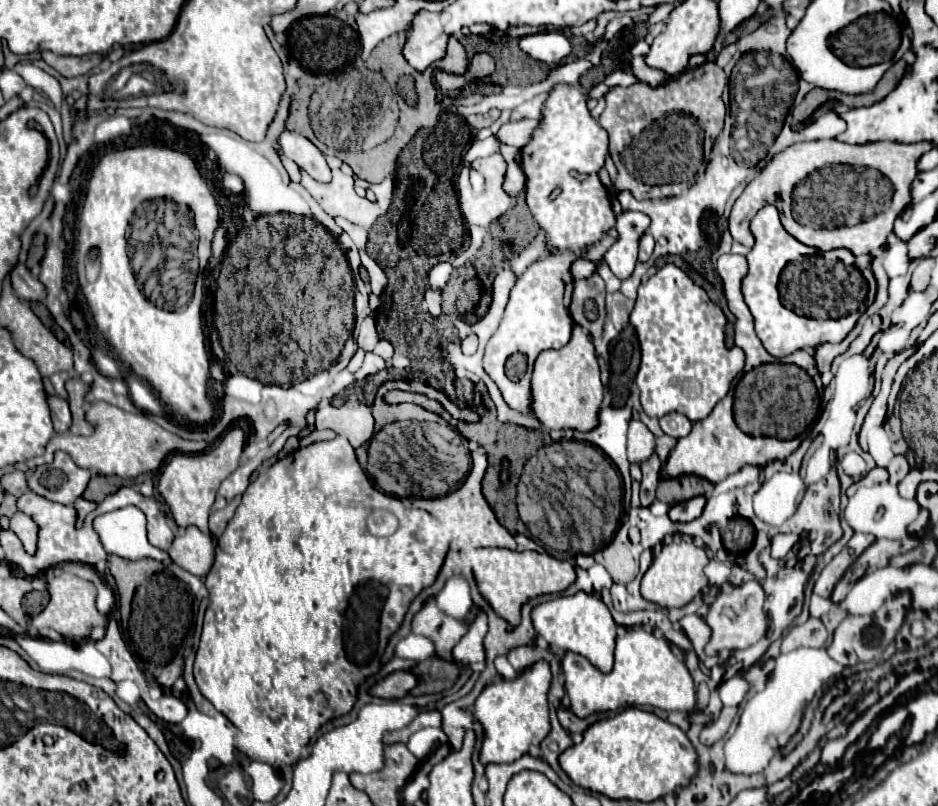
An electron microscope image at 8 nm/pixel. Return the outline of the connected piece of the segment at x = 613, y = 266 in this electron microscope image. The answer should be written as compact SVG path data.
M622 212L616 220L618 240L602 256L602 264L608 264L610 270L620 278L628 278L638 260L640 236L650 228L650 218L642 212Z

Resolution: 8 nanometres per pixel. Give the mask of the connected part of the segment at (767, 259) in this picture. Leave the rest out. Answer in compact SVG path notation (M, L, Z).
M764 206L762 210L758 210L758 214L752 218L750 230L756 238L756 244L752 246L752 250L746 256L748 258L748 274L742 280L742 294L744 294L744 302L748 304L748 308L754 316L756 334L758 334L760 342L764 344L764 348L774 358L782 358L800 348L808 348L808 346L818 348L820 344L824 343L840 343L855 326L860 317L859 312L838 319L818 320L799 316L780 304L780 296L778 296L778 288L776 288L778 276L780 276L784 264L788 264L800 256L822 255L822 253L816 248L810 248L810 246L798 242L794 236L790 236L784 230L784 226L780 224L776 206Z

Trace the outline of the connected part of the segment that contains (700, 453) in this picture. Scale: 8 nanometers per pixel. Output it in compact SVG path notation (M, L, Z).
M738 375L734 378L728 394L716 404L716 408L710 412L710 416L694 422L692 432L686 438L678 440L676 448L670 452L666 464L662 466L662 478L696 474L696 476L702 476L702 478L716 484L716 482L724 480L726 476L742 470L742 466L746 466L746 464L766 466L774 460L784 460L786 456L790 456L800 446L800 438L776 440L770 436L748 436L738 428L733 416L733 396L735 386L741 376Z

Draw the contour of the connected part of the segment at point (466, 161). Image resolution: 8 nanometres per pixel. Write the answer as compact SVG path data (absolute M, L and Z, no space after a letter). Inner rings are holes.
M491 136L485 140L474 140L470 149L463 157L463 165L470 165L476 158L496 152L501 152L501 150L500 142L495 136Z

